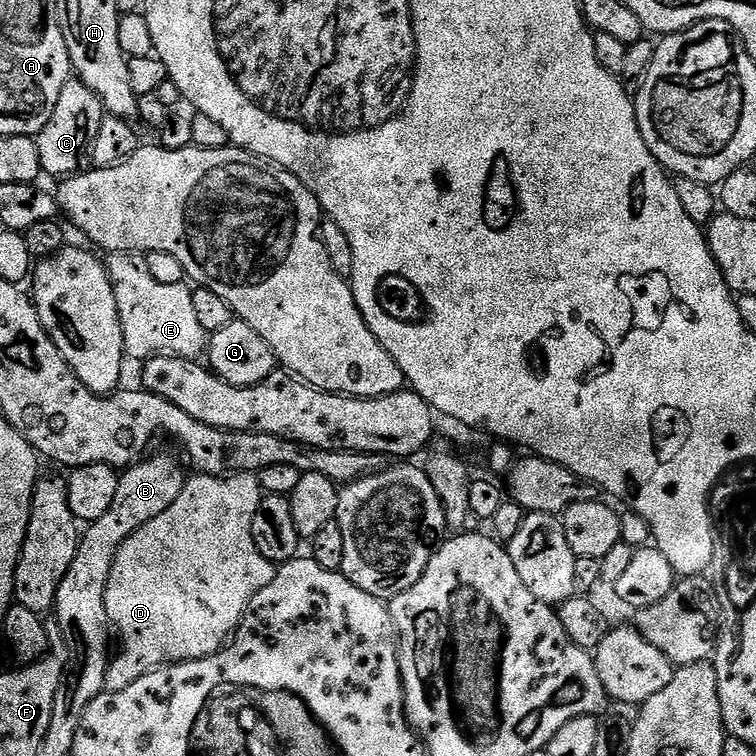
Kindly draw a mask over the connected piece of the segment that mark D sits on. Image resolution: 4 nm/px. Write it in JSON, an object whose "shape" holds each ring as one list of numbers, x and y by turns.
{"shape":[[233,472,226,476,205,476,203,474,192,474,185,479,182,486,182,494,178,494,177,500,162,510,158,518,150,518,146,526,142,526,130,538,122,542,118,554,114,558,114,566,110,570,108,589,106,590,106,610,108,617,112,619,115,631,118,633,118,640,124,643,124,652,115,653,114,659,109,663,106,674,105,689,110,692,126,690,138,678,142,678,147,672,155,668,163,668,165,664,180,664,184,660,201,660,207,656,221,651,229,643,230,637,240,626,240,620,244,617,244,611,250,606,254,594,263,590,274,582,277,565,272,561,262,558,262,550,254,546,254,513,258,511,258,502,262,495,260,477,255,472]]}

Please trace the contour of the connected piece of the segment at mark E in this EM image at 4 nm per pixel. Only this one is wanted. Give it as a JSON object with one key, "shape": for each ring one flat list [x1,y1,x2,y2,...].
{"shape":[[113,252,106,265,121,319,124,351,131,359,143,362,154,356,181,356,196,360,205,355,210,334,198,322,187,283,166,286,158,282,150,276,147,259,135,252]]}

